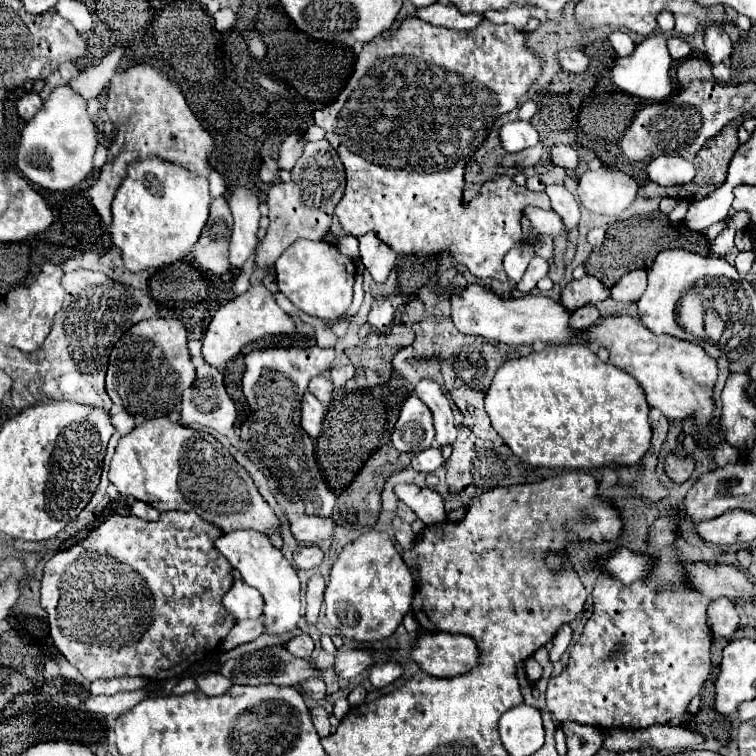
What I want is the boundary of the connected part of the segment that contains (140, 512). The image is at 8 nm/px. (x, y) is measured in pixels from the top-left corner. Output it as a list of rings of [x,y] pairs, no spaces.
[[[135,502],[133,504],[133,514],[137,516],[137,518],[141,518],[141,520],[157,520],[159,518],[159,512],[151,506],[151,504],[147,504],[147,502]]]

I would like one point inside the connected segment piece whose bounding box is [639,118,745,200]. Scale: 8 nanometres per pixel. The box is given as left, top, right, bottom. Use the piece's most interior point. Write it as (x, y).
(711, 163)

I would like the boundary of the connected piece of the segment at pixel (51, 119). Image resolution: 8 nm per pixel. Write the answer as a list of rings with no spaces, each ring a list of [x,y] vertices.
[[[69,86],[55,88],[43,102],[43,108],[27,122],[17,148],[17,166],[33,184],[49,190],[67,190],[81,184],[93,170],[93,152],[97,146],[95,124],[91,122],[85,100]]]

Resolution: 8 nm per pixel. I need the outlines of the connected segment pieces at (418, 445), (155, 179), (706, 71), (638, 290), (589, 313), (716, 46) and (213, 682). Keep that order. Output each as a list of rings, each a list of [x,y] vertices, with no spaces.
[[[411,394],[399,412],[399,418],[395,422],[391,442],[399,452],[423,452],[433,444],[435,428],[429,408]]]
[[[159,158],[133,162],[113,200],[113,242],[123,252],[127,270],[141,272],[183,260],[197,242],[209,216],[209,182]]]
[[[689,58],[677,70],[677,80],[681,88],[687,88],[693,80],[715,80],[711,74],[711,64],[707,60]]]
[[[645,268],[631,270],[611,288],[611,296],[619,302],[637,302],[637,298],[645,292],[645,284],[647,284]]]
[[[583,306],[571,312],[571,328],[589,328],[599,320],[599,310],[595,306]]]
[[[711,26],[705,30],[705,48],[707,48],[707,58],[713,66],[729,60],[733,52],[733,44],[729,36],[725,34],[723,28],[717,28],[717,26]]]
[[[207,672],[207,674],[199,674],[195,678],[197,690],[201,690],[207,696],[219,696],[223,692],[227,692],[227,688],[231,688],[231,682],[227,678],[223,678],[219,672]]]

